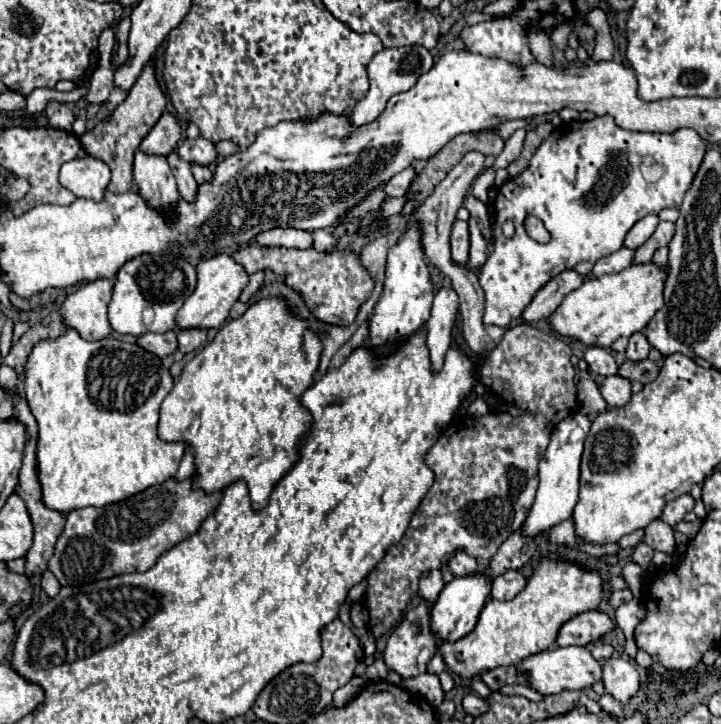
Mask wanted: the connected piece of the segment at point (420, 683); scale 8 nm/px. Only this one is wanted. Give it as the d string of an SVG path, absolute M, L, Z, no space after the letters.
M420 674L420 676L414 676L414 678L406 678L400 682L400 688L412 692L412 694L420 694L424 696L432 706L440 706L442 700L444 700L444 692L442 692L442 686L438 682L438 676L434 674Z

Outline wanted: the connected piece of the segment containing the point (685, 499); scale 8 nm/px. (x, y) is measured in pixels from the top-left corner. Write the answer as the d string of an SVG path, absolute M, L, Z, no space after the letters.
M684 494L684 496L680 496L680 498L672 500L672 502L668 502L660 518L662 518L666 524L676 526L678 522L682 522L684 514L690 512L692 508L694 508L694 500L692 500L692 496L690 496L690 494Z

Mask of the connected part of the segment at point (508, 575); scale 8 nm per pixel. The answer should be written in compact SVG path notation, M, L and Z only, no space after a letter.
M508 570L500 576L494 578L492 584L492 598L496 600L512 600L514 596L518 596L524 586L528 584L528 578L516 570Z

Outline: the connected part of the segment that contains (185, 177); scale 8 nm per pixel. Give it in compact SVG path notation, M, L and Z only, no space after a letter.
M174 152L168 156L168 164L170 164L172 172L174 172L174 178L176 178L180 196L182 196L186 202L194 202L194 200L196 200L196 192L198 192L198 184L196 184L194 176L192 176L190 164L186 164L184 160L180 160Z

